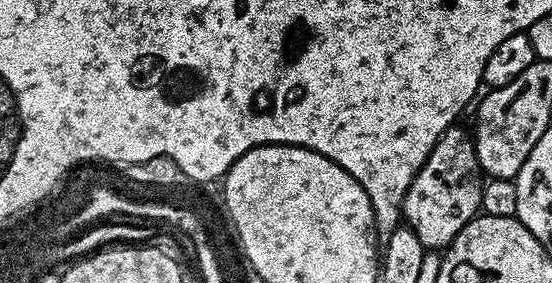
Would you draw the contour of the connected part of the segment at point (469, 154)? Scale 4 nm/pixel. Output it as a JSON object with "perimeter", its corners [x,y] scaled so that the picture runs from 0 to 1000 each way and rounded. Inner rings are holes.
{"perimeter":[[[822,449],[803,463],[803,477],[788,505],[781,548],[770,569],[770,583],[752,618],[745,661],[737,661],[737,689],[726,721],[726,763],[732,792],[759,830],[759,859],[770,866],[777,887],[804,887],[815,859],[839,816],[848,781],[866,763],[871,735],[871,661],[875,615],[871,580],[864,558],[864,519],[855,481],[850,484],[833,449]]]}

